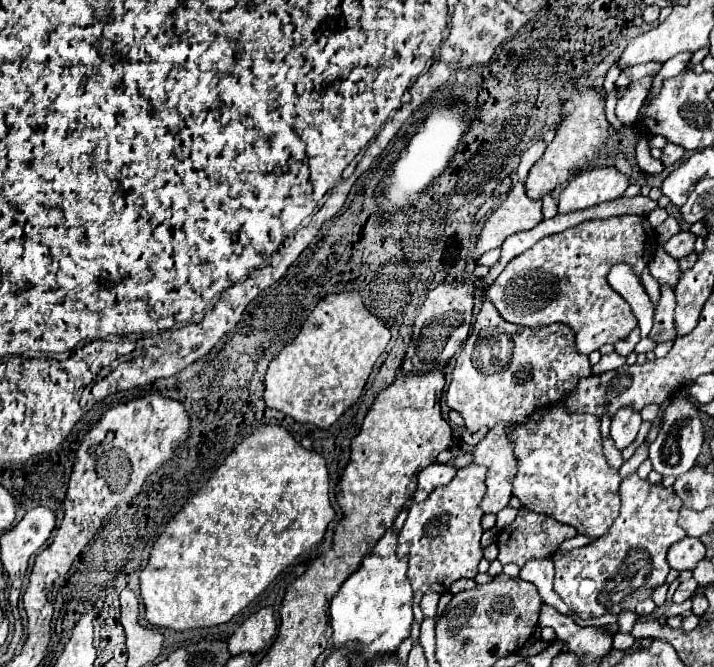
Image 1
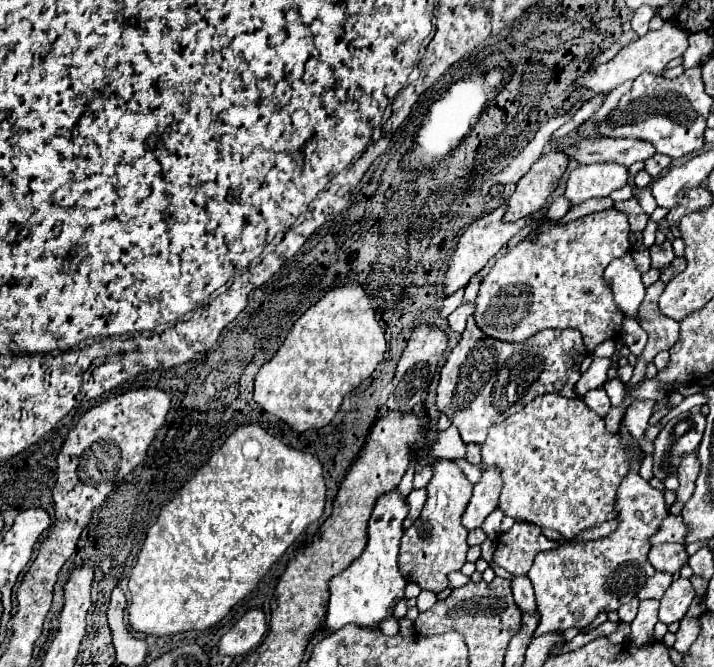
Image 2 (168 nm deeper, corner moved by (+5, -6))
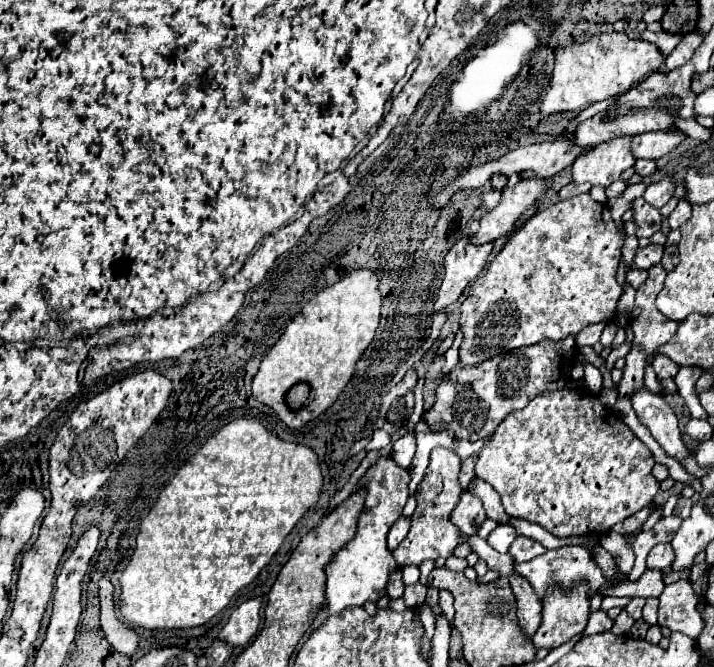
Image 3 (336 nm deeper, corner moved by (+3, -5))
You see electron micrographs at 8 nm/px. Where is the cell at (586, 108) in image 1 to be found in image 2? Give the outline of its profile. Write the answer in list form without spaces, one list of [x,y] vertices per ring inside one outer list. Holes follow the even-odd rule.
[[[551,150],[543,154],[531,170],[517,182],[517,190],[509,198],[507,220],[519,220],[539,212],[551,192],[557,188],[559,178],[567,170],[569,156],[563,150]]]

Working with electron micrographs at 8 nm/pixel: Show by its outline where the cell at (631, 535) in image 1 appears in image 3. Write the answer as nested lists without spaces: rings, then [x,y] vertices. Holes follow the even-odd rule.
[[[561,547],[561,549],[553,549],[553,551],[547,551],[543,555],[539,555],[537,559],[533,561],[527,561],[523,563],[513,563],[515,571],[519,575],[525,575],[525,579],[533,585],[533,589],[537,591],[537,595],[543,599],[545,595],[545,589],[551,587],[551,585],[563,585],[563,587],[573,587],[577,583],[583,583],[587,579],[587,583],[591,585],[591,593],[589,595],[595,595],[599,593],[599,587],[601,585],[607,585],[611,587],[613,583],[609,579],[603,577],[603,571],[599,569],[599,565],[593,561],[593,557],[589,555],[589,551],[585,547]]]

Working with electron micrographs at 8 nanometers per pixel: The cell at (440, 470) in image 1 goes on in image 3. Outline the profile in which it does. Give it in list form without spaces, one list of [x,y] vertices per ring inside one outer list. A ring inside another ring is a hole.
[[[401,517],[397,519],[397,523],[391,527],[389,535],[387,535],[387,549],[389,551],[395,551],[399,547],[399,543],[405,539],[405,535],[409,533],[409,525],[411,525],[411,519],[409,517]]]

